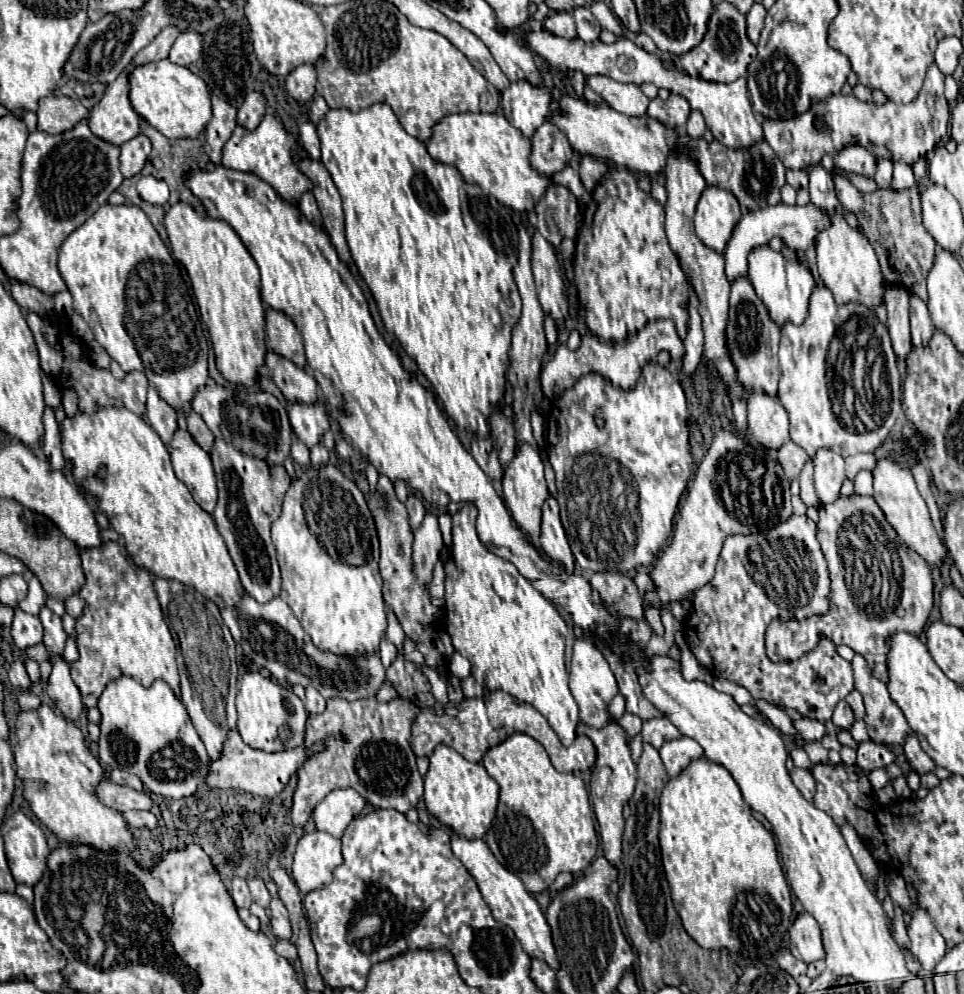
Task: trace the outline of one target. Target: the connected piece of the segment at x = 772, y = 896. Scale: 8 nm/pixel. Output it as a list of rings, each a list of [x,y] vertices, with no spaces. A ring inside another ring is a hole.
[[[698,758],[692,760],[686,770],[682,770],[676,778],[672,778],[660,796],[660,852],[662,852],[662,866],[664,866],[664,874],[666,880],[670,884],[672,890],[672,900],[674,900],[674,908],[678,910],[682,924],[686,928],[686,932],[702,946],[702,948],[728,948],[730,952],[740,952],[746,958],[750,958],[752,962],[772,962],[772,954],[780,948],[782,938],[790,926],[790,916],[792,916],[792,904],[790,904],[790,888],[786,884],[782,866],[778,862],[778,852],[776,852],[776,844],[774,844],[774,836],[752,816],[752,808],[744,802],[742,792],[736,784],[736,780],[732,778],[732,774],[722,766],[722,764],[714,764],[706,758]]]

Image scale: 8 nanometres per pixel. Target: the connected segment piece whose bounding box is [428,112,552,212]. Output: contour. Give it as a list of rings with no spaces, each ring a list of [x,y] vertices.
[[[450,114],[434,126],[434,136],[428,142],[432,158],[458,168],[462,178],[478,184],[486,194],[516,212],[530,212],[552,184],[552,178],[540,174],[530,164],[532,142],[514,128],[502,114]]]

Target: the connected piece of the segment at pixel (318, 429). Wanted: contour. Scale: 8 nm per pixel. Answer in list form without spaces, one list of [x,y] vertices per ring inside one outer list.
[[[292,404],[288,410],[292,430],[298,440],[302,440],[308,448],[322,442],[322,436],[330,430],[330,422],[322,404]]]

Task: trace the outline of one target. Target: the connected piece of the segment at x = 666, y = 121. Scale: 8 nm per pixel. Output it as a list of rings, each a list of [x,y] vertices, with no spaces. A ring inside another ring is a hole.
[[[670,94],[666,102],[660,98],[650,100],[648,116],[662,122],[664,126],[672,126],[680,132],[686,132],[686,120],[690,116],[690,110],[690,104],[680,94]]]

